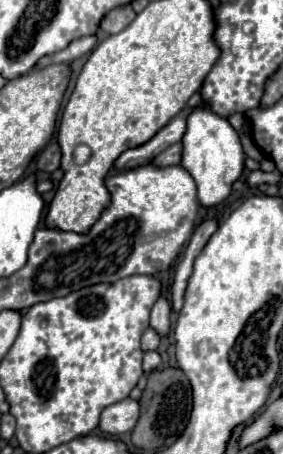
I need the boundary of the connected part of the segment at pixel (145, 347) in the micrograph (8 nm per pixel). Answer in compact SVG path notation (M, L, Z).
M148 329L144 335L142 335L142 351L146 353L146 351L154 351L156 347L158 347L158 343L160 343L160 337L158 337L158 333L154 331L154 329Z

